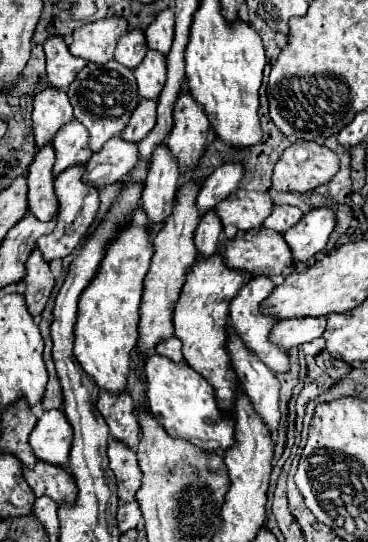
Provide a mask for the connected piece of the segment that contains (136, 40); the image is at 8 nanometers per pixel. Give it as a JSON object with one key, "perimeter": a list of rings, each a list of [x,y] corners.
{"perimeter":[[[131,29],[123,37],[119,37],[115,47],[115,61],[119,61],[129,69],[135,69],[143,61],[145,51],[147,51],[147,43],[145,43],[143,31]]]}

